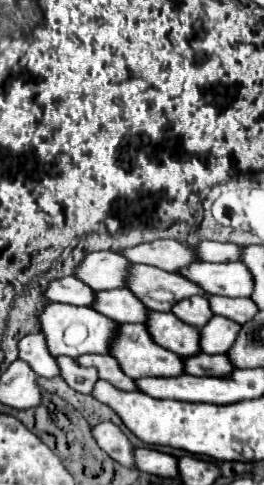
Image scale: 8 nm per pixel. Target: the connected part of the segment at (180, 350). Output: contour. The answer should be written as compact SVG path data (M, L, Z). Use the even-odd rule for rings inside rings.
M154 312L146 326L150 326L150 334L154 334L162 346L174 350L176 354L182 354L184 358L202 354L200 330L196 326L188 326L172 312Z

